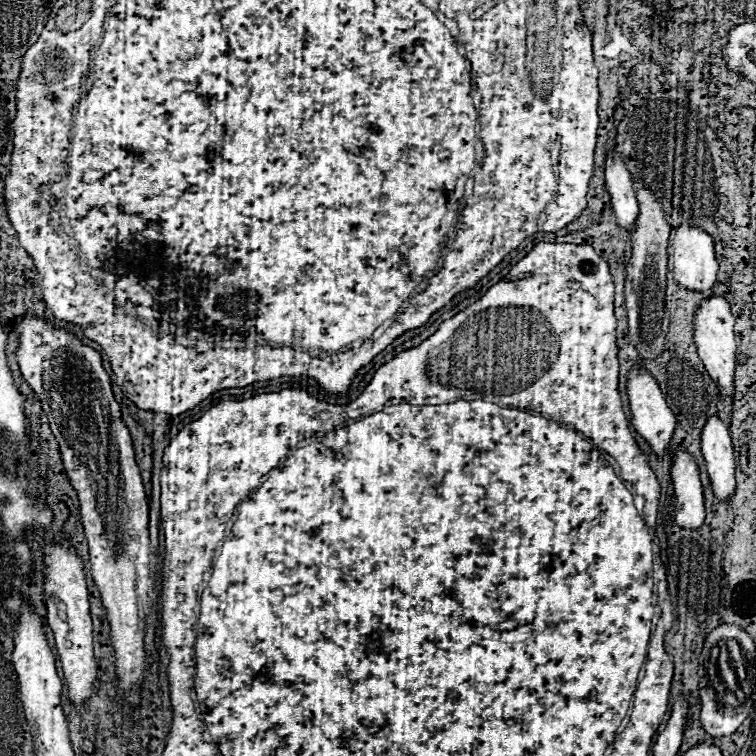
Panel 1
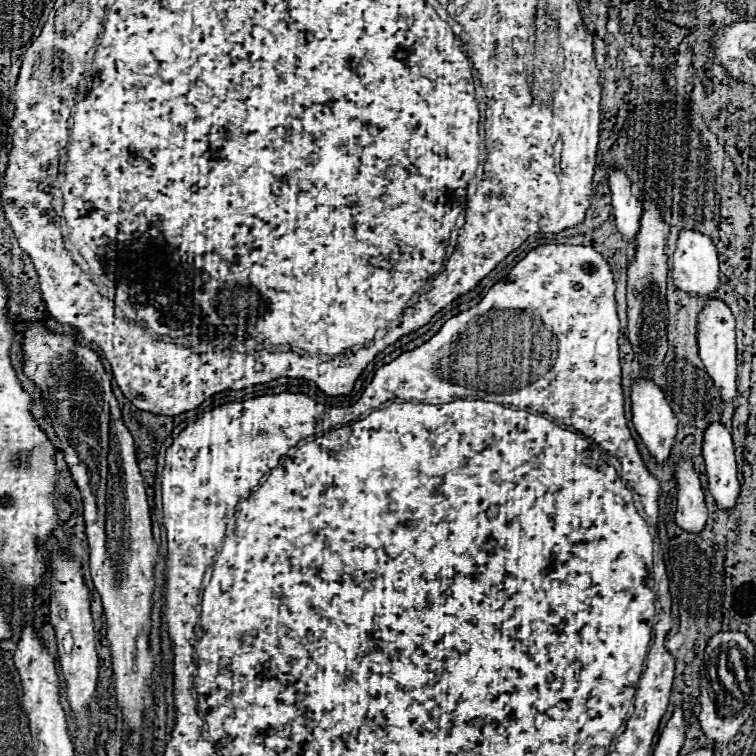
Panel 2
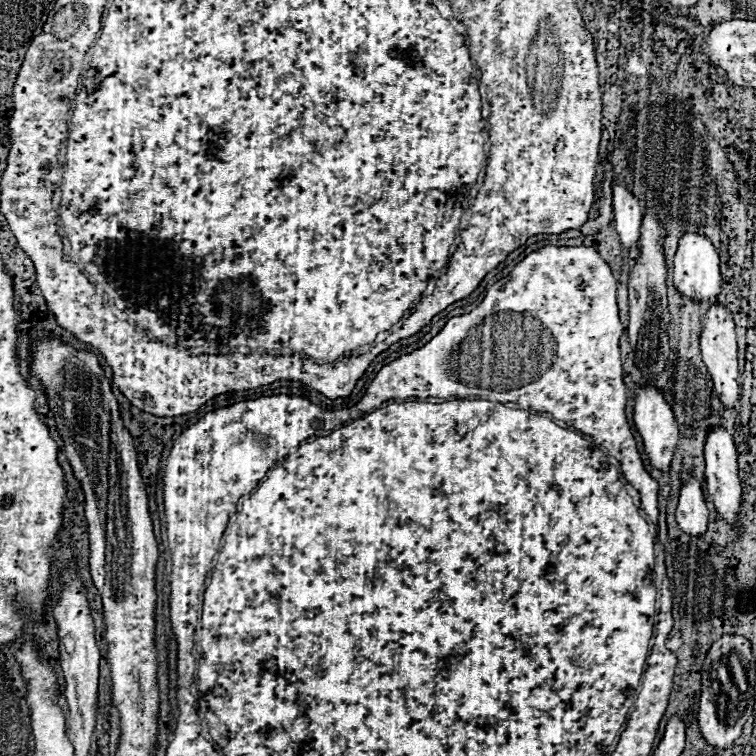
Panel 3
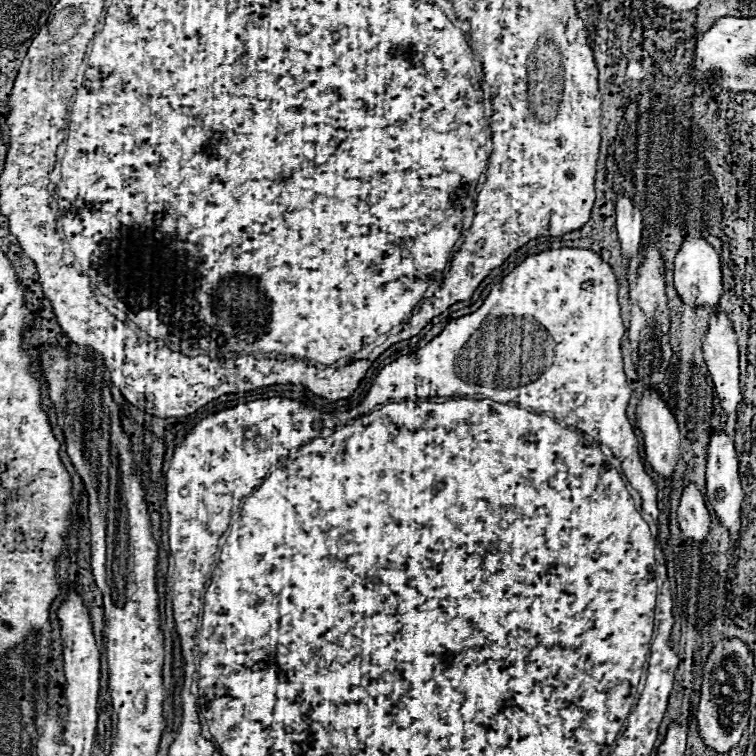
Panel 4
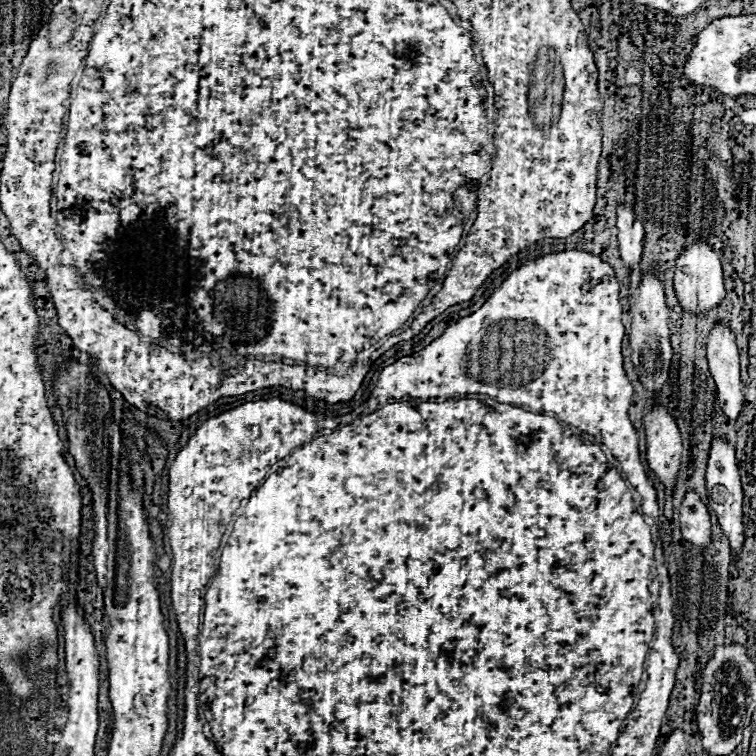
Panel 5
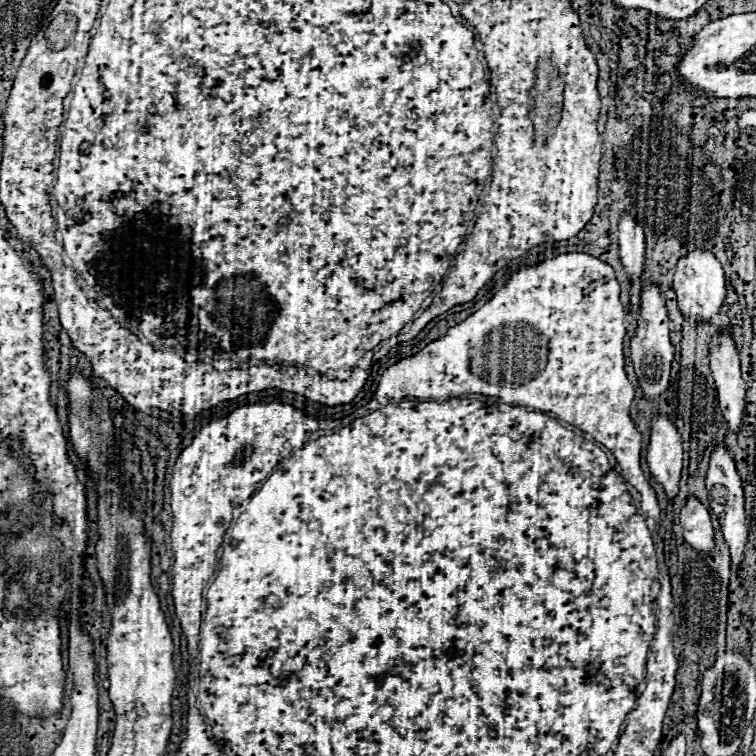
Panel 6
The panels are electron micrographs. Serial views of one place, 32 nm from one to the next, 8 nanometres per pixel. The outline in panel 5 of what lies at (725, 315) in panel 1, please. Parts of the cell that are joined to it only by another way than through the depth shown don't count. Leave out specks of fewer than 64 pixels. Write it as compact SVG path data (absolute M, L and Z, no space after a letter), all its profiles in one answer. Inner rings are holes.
M716 324L706 344L706 358L710 374L716 382L718 404L726 418L736 424L744 408L744 384L740 380L738 348L732 330L726 324Z

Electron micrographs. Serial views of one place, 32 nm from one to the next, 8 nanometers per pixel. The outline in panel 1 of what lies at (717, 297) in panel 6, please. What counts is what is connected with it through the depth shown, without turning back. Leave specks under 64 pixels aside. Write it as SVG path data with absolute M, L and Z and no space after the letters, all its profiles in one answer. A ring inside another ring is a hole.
M682 224L674 238L674 280L680 288L710 292L716 286L718 262L712 236L700 228Z

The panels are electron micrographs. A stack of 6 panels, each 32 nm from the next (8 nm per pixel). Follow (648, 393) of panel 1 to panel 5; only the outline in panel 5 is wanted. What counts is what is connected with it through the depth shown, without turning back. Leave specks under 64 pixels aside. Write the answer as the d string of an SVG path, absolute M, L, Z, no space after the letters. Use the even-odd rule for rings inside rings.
M654 400L652 402L650 412L644 418L644 426L646 426L646 460L650 470L656 474L656 478L664 484L664 488L668 490L668 494L674 494L676 488L676 478L678 478L678 470L680 470L680 456L682 456L682 438L678 432L676 422L672 420L672 416L658 406Z

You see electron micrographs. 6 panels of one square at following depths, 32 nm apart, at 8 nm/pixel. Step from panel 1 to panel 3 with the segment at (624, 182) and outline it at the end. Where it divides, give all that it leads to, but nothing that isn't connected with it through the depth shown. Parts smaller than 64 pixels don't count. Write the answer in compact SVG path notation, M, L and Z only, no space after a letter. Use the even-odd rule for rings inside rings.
M624 182L612 186L614 190L614 226L620 234L624 250L636 250L642 226L642 208L636 198L624 188Z

